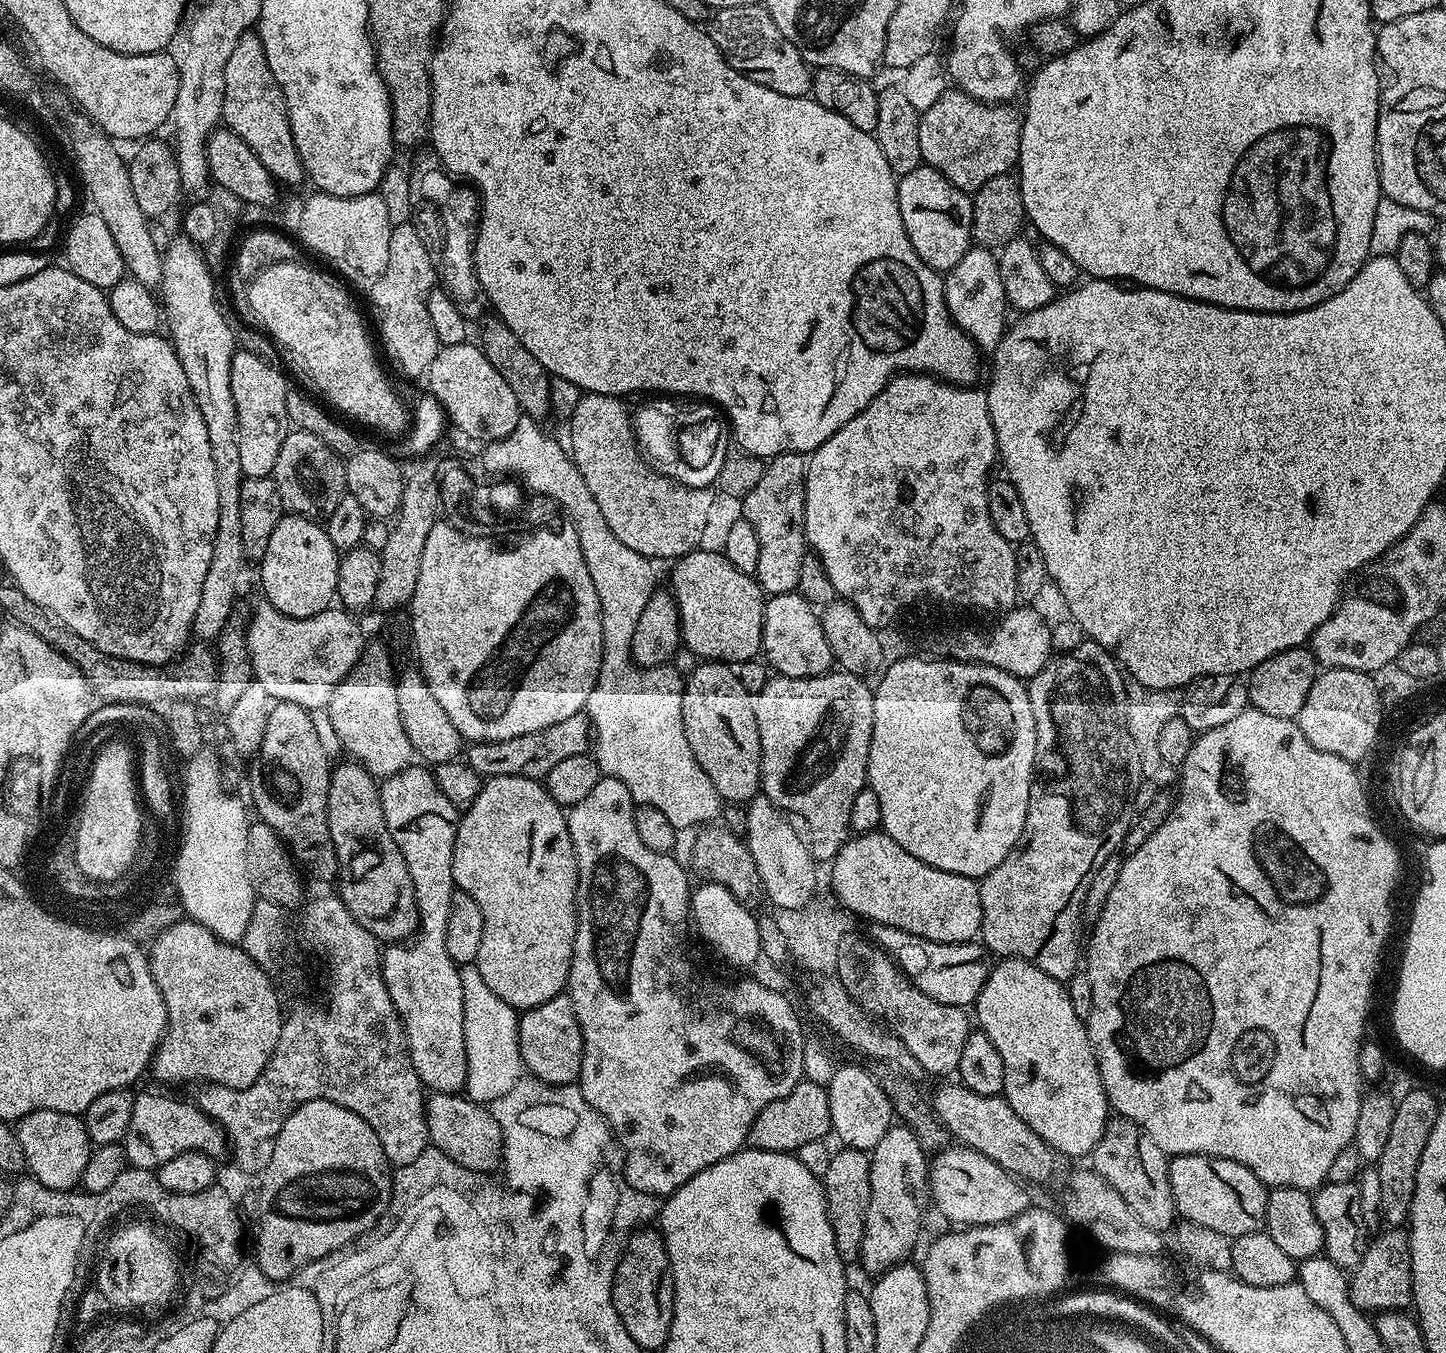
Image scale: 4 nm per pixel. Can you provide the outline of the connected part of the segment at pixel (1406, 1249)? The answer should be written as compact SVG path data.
M1389 1227L1369 1239L1368 1249L1362 1254L1360 1265L1351 1269L1348 1293L1354 1306L1358 1306L1369 1314L1398 1312L1411 1305L1410 1246L1408 1245L1408 1233L1403 1227Z

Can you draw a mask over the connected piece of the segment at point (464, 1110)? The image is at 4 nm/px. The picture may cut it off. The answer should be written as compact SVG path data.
M432 1092L424 1109L428 1119L431 1147L446 1154L466 1170L492 1174L501 1167L504 1154L504 1132L483 1104L476 1104L467 1095L455 1092Z

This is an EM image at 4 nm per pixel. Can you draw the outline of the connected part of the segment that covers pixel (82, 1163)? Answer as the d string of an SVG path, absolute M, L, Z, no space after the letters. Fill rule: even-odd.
M38 1110L20 1119L16 1133L22 1142L24 1163L31 1179L59 1192L67 1192L79 1185L82 1170L86 1170L86 1162L94 1147L80 1116L62 1114L58 1110Z

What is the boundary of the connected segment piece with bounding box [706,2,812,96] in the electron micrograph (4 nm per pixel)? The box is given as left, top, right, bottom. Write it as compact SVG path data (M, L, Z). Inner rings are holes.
M758 2L754 6L717 8L711 13L711 16L712 21L706 24L708 37L714 42L714 46L718 46L718 50L727 58L730 66L734 66L734 70L746 74L746 78L750 78L750 82L758 82L758 86L770 86L770 90L778 90L778 94L808 96L811 93L812 72L809 64L802 58L802 54L794 46L794 42L787 40L782 34L782 30L778 30L778 26L774 26L774 18L770 18L768 9L764 7L763 3Z

